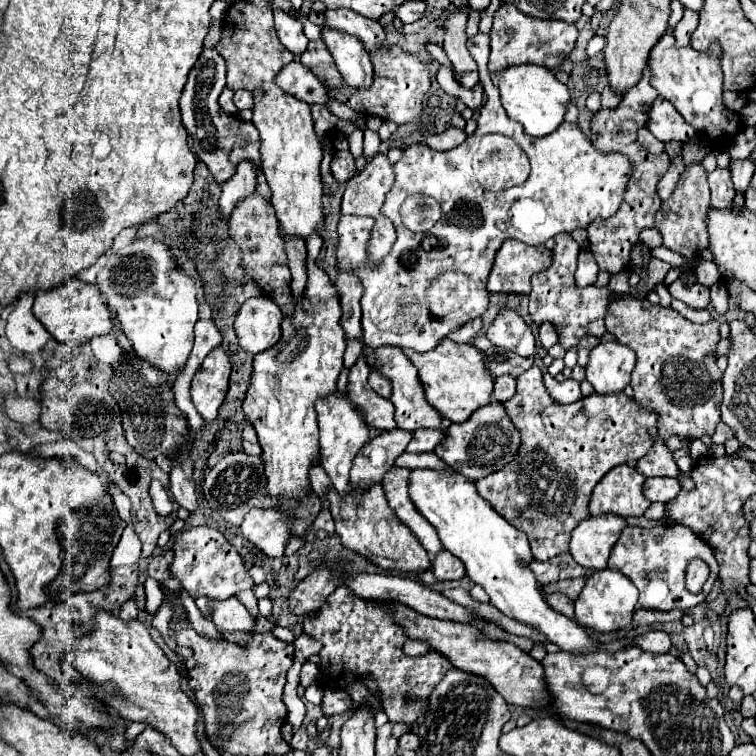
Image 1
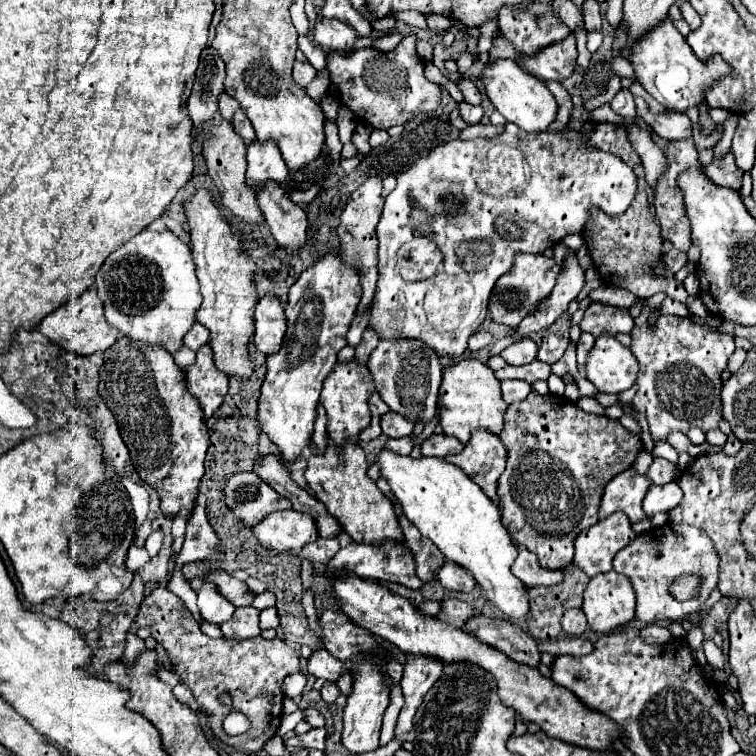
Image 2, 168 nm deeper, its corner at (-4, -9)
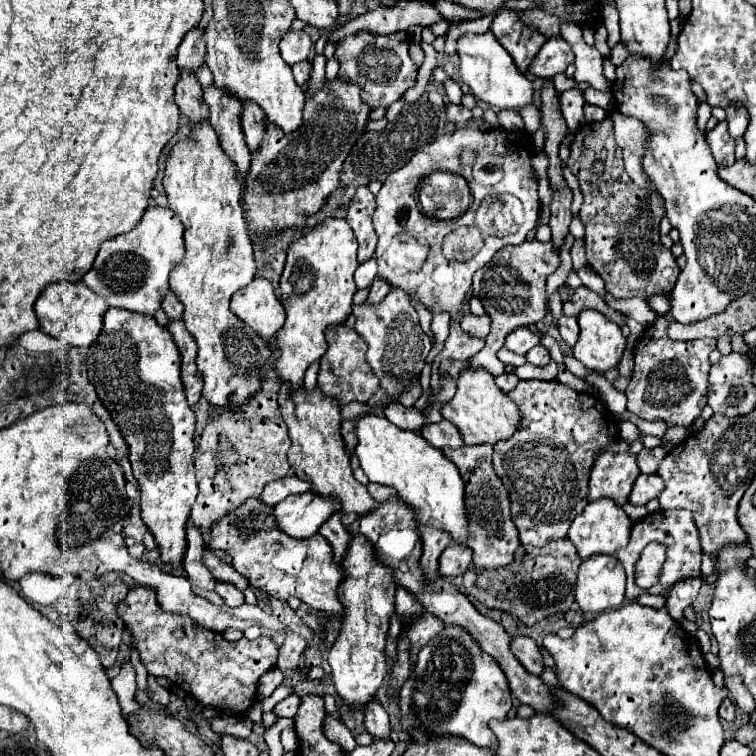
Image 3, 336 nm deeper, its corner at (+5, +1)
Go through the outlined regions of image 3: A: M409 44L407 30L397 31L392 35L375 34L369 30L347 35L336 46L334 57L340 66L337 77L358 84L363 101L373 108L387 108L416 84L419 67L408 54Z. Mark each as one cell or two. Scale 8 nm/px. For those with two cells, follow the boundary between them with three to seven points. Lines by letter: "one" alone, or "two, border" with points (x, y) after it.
A: one

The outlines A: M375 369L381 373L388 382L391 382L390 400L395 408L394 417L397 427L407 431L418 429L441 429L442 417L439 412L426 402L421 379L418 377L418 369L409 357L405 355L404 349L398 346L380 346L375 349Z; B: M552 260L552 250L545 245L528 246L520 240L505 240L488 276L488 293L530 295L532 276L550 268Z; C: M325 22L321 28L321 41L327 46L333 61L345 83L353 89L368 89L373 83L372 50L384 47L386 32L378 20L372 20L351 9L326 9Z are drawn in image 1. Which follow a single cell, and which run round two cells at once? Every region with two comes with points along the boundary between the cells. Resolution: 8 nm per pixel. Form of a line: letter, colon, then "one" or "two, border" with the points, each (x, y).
A: one
B: one
C: two, border (325, 24), (328, 28), (339, 29), (355, 36), (369, 53)

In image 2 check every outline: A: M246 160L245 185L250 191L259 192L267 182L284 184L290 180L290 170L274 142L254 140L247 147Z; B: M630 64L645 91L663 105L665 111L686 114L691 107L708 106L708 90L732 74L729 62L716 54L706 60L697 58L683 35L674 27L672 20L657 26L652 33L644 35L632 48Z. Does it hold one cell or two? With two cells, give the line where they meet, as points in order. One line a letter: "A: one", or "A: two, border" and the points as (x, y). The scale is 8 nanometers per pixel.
A: one
B: one

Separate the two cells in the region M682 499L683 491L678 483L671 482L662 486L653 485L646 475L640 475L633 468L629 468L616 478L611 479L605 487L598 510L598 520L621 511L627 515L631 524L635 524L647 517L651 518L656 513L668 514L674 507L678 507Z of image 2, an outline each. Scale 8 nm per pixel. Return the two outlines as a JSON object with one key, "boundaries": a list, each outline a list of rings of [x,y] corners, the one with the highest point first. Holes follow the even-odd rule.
{"boundaries":[[[[633,468],[623,471],[605,487],[598,520],[621,511],[627,515],[631,524],[643,521],[648,515],[643,511],[642,501],[651,485],[651,480],[646,475],[638,474]]],[[[671,482],[662,486],[652,484],[642,501],[642,508],[651,518],[656,513],[668,514],[674,507],[678,507],[682,499],[683,491],[678,483]]]]}

